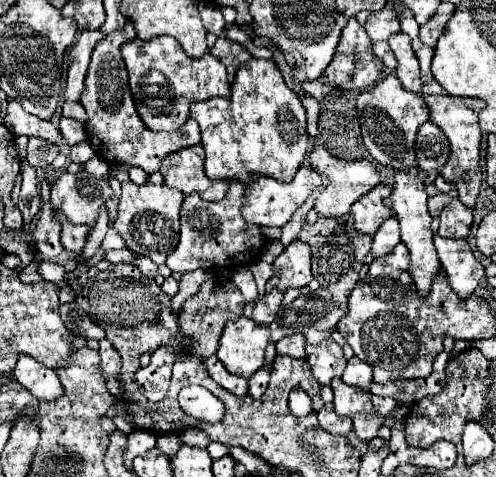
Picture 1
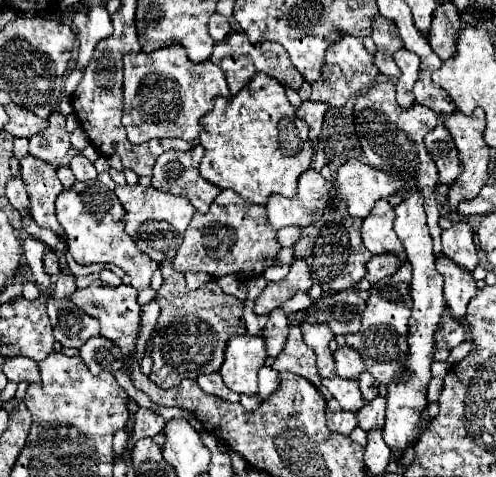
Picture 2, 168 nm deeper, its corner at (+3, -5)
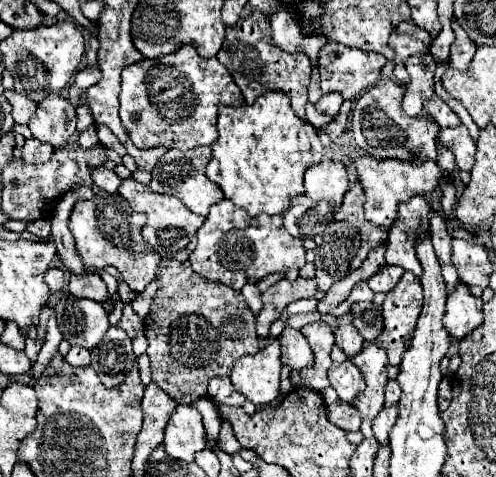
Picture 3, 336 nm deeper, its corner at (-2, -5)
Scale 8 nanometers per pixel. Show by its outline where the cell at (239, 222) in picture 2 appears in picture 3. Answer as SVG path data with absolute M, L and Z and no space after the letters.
M224 198L210 208L204 226L198 230L198 246L190 256L190 264L204 278L240 290L244 284L256 284L268 274L304 268L306 250L302 248L300 238L286 232L282 216L260 214L258 218L248 218L244 210Z

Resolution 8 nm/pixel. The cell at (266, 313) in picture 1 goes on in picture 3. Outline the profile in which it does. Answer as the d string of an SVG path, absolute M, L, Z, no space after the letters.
M286 328L284 334L280 336L280 344L282 344L282 364L294 370L302 370L314 364L312 348L308 340L302 336L302 332Z

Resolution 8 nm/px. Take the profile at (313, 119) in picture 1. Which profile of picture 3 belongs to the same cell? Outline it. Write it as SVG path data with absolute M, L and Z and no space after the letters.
M332 92L332 94L326 94L326 96L322 96L322 98L316 102L316 108L318 108L320 112L324 112L324 114L336 116L336 114L338 114L338 110L340 110L340 106L342 106L342 102L344 102L342 94L338 94L338 92Z

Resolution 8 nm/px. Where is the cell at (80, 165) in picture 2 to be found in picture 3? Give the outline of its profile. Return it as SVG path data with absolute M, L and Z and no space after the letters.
M102 168L102 170L94 170L92 172L92 178L94 178L94 184L110 194L118 192L120 184L122 184L122 178L114 172L114 170L108 170L108 168Z

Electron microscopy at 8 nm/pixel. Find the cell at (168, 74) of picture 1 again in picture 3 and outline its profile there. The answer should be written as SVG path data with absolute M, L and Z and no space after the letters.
M190 44L154 60L130 64L122 72L120 118L130 140L140 150L156 146L178 150L210 146L218 138L218 104L242 106L242 92L218 58L204 60Z

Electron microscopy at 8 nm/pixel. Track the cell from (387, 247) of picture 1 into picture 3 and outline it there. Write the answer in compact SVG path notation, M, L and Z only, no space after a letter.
M386 266L384 270L380 270L380 274L376 274L376 278L370 278L368 286L372 288L372 292L386 294L400 282L402 274L404 274L404 270L400 270L396 266Z

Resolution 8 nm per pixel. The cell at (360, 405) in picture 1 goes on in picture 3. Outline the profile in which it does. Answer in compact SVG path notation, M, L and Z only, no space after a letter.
M350 360L342 364L332 364L332 368L328 370L328 380L336 390L339 399L347 403L352 403L366 387L362 372Z

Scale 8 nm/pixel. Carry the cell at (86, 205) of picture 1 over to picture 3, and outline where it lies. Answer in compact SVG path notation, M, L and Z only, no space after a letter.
M100 190L92 200L78 202L70 216L70 230L74 234L76 252L86 270L102 270L114 266L132 292L140 294L154 280L160 254L148 246L142 238L142 228L146 224L144 214L138 214L120 194L108 194Z

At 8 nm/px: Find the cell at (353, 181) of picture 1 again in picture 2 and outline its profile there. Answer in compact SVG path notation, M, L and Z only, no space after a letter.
M349 160L337 170L337 196L347 204L347 214L357 218L365 218L379 198L403 186L403 180L359 160Z

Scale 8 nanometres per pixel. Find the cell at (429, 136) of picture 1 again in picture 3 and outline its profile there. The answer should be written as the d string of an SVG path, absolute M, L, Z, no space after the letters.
M460 124L456 128L442 128L440 130L440 142L454 152L456 164L460 170L472 170L476 144L472 142L464 124Z

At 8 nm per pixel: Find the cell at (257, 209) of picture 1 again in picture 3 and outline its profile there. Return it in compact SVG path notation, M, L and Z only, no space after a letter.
M322 160L314 166L310 166L304 174L304 196L295 197L292 200L290 210L282 216L284 218L284 226L292 236L302 236L304 238L314 238L318 234L322 234L324 226L334 218L334 214L340 210L342 206L342 198L348 192L348 184L350 184L350 176L344 164L334 162L334 160Z

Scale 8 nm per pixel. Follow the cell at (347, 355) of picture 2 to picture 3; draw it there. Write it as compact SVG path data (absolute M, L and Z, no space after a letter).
M346 312L346 314L338 316L338 330L334 332L336 334L336 344L346 352L348 358L358 354L360 346L364 344L364 338L360 338L360 332L354 328L352 320L354 320L352 312Z

